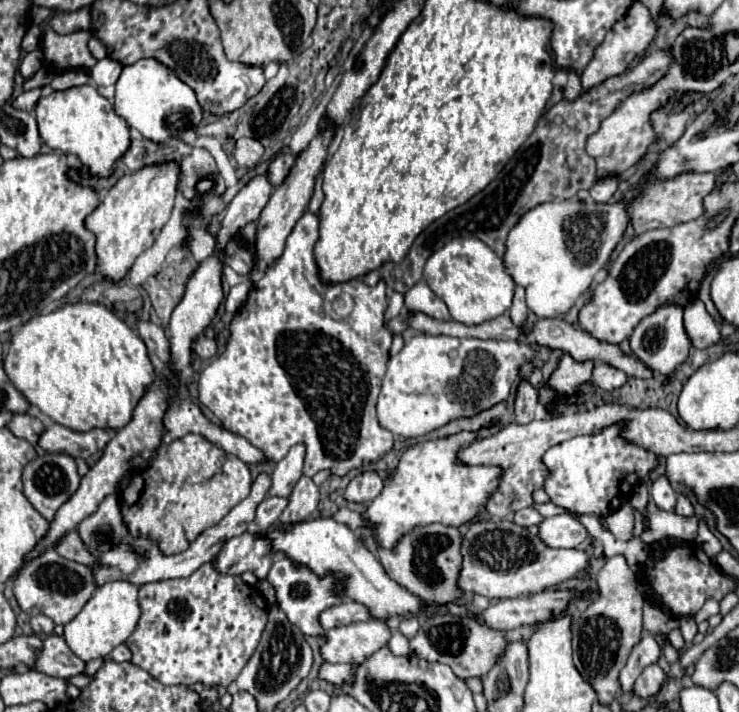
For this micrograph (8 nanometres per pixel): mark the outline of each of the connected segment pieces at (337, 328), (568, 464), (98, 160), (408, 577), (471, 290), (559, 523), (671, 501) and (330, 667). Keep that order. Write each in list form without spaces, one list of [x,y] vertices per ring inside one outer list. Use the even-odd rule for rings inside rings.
[[[306,210],[288,236],[280,260],[254,280],[244,306],[234,314],[224,354],[204,368],[198,380],[200,402],[218,416],[226,430],[248,438],[270,462],[282,460],[292,446],[304,444],[304,476],[308,478],[320,470],[330,470],[332,476],[346,476],[350,470],[378,462],[394,446],[394,436],[380,428],[376,418],[376,400],[392,346],[392,330],[384,320],[388,306],[386,286],[378,282],[372,288],[362,280],[344,284],[320,282],[312,254],[316,240],[318,216]],[[340,294],[348,294],[354,300],[348,316],[340,316],[332,308]]]
[[[616,422],[598,434],[576,436],[552,446],[542,456],[548,470],[544,490],[552,504],[562,506],[572,516],[590,514],[596,518],[606,518],[632,496],[634,486],[654,470],[656,454],[650,454],[650,450],[642,450],[634,442],[622,438],[620,434],[624,428],[624,422]]]
[[[84,84],[64,92],[52,92],[48,98],[40,98],[36,104],[36,120],[42,140],[52,148],[72,154],[80,160],[78,174],[82,178],[100,176],[110,178],[114,174],[114,164],[130,148],[130,128],[122,116],[118,116],[112,104],[96,92],[94,86]]]
[[[428,524],[428,526],[416,526],[414,530],[410,530],[410,532],[406,532],[396,544],[394,544],[394,548],[382,548],[382,546],[376,546],[376,554],[378,554],[378,560],[382,562],[382,566],[386,568],[386,572],[388,572],[388,576],[392,578],[392,580],[396,580],[400,586],[404,586],[406,590],[410,590],[410,592],[414,592],[414,594],[418,594],[420,598],[424,598],[426,602],[440,602],[440,604],[444,604],[444,602],[460,602],[460,604],[464,604],[462,600],[460,600],[460,594],[462,594],[462,590],[456,586],[456,578],[458,578],[458,570],[460,570],[460,564],[462,564],[462,556],[460,556],[460,532],[458,532],[458,528],[454,528],[454,526],[444,526],[444,524]]]
[[[456,238],[436,250],[424,266],[424,280],[430,290],[444,300],[452,320],[466,326],[478,326],[490,318],[502,316],[512,306],[514,280],[506,274],[502,258],[474,238]]]
[[[558,514],[542,520],[538,526],[538,538],[550,548],[576,548],[588,538],[588,532],[570,514]]]
[[[660,476],[658,480],[652,482],[650,496],[660,510],[674,510],[674,506],[676,506],[676,492],[672,490],[668,478],[664,478],[664,476]]]
[[[324,662],[318,670],[318,678],[320,680],[326,680],[326,682],[332,682],[332,684],[344,684],[350,680],[350,666],[348,664],[330,664],[330,662]]]

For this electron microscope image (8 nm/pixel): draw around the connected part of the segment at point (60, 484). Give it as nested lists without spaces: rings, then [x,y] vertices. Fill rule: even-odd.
[[[42,454],[26,464],[26,468],[22,472],[22,482],[24,482],[24,496],[28,498],[28,502],[48,522],[52,522],[58,508],[72,498],[74,490],[78,490],[80,476],[78,476],[78,468],[76,468],[74,458],[70,458],[68,454]]]

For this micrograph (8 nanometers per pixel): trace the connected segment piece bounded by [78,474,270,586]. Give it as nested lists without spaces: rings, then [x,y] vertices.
[[[260,474],[254,484],[252,484],[252,492],[248,494],[246,500],[242,500],[236,508],[232,508],[216,526],[212,528],[206,528],[190,546],[188,550],[184,552],[178,552],[178,554],[172,554],[172,556],[166,556],[162,554],[160,546],[158,546],[158,540],[152,540],[152,538],[134,538],[128,530],[128,526],[124,524],[124,518],[122,518],[122,506],[120,506],[120,498],[116,494],[110,494],[106,496],[98,510],[90,516],[86,516],[80,524],[78,524],[78,534],[86,546],[86,550],[92,550],[94,558],[98,558],[98,566],[92,566],[92,574],[94,574],[94,582],[96,586],[104,586],[106,582],[112,582],[112,580],[126,580],[126,582],[132,582],[136,586],[144,586],[144,584],[150,584],[150,582],[162,582],[162,580],[172,580],[172,578],[186,578],[190,576],[196,568],[200,568],[202,564],[210,562],[220,546],[234,538],[234,536],[240,536],[244,532],[248,532],[252,528],[252,522],[254,522],[254,510],[256,506],[264,500],[266,492],[270,488],[270,476],[266,474]]]

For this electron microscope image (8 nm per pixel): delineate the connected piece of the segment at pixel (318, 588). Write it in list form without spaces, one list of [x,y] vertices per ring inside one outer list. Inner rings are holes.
[[[288,558],[276,560],[268,572],[266,578],[272,588],[276,590],[276,598],[278,598],[278,606],[284,610],[284,614],[288,616],[288,620],[292,624],[296,624],[304,634],[310,636],[322,636],[322,628],[318,622],[318,614],[334,604],[338,604],[342,598],[336,596],[336,586],[338,582],[332,576],[326,578],[318,578],[316,574],[312,574],[308,568],[294,568],[292,562]]]

